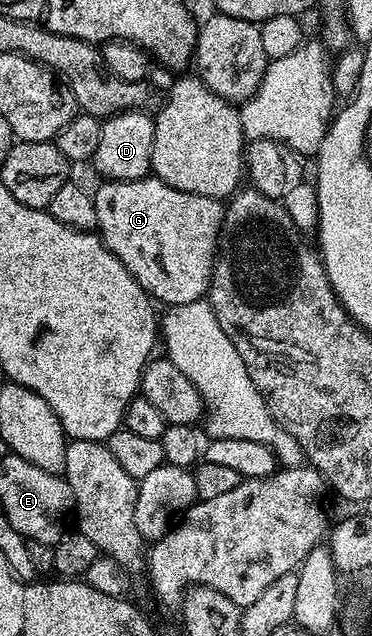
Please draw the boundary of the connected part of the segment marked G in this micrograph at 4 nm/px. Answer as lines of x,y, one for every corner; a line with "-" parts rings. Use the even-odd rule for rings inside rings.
145,178
142,180
109,180
101,183
100,189
95,189
96,209
98,210
98,222
96,227
98,235
104,244
118,258
118,262
122,262
122,266
126,266
126,270
130,270
132,277
138,282
138,286
142,286
142,290
152,297
153,301
164,303
164,306
173,304
185,304
186,302
194,302
195,300
205,299
208,284
212,280
212,267
216,261
216,249
220,239
220,226
224,223
225,205
219,200
203,196
202,194
190,194
182,190
174,190
166,182
155,178

